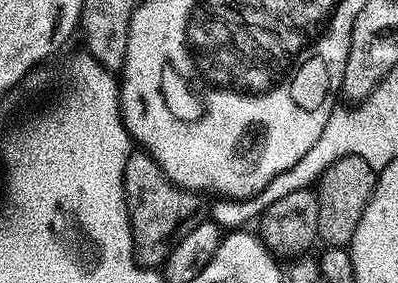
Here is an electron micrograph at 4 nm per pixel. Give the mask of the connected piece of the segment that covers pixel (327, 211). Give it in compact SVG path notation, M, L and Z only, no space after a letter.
M347 155L338 161L334 161L327 167L318 180L318 196L320 204L318 205L318 229L316 234L319 242L324 247L342 247L347 248L354 237L354 229L358 229L358 221L362 221L362 213L370 201L372 191L376 188L377 172L362 157Z

